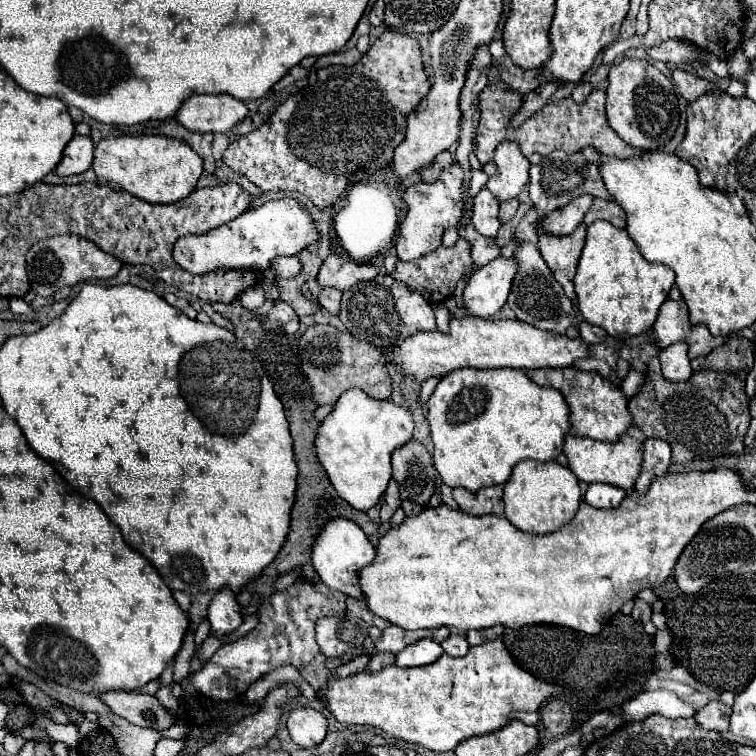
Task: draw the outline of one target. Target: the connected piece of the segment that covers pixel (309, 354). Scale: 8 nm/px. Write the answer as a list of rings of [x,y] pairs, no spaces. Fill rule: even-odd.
[[[330,324],[308,326],[298,344],[298,358],[304,376],[310,382],[314,404],[334,404],[342,392],[350,388],[364,390],[370,398],[386,400],[390,396],[390,378],[386,372],[384,348],[376,348],[368,342],[360,342],[348,332],[340,332]]]

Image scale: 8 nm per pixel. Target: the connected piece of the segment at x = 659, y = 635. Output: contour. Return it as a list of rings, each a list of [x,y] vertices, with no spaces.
[[[658,630],[654,636],[654,652],[668,652],[672,644],[670,630]]]

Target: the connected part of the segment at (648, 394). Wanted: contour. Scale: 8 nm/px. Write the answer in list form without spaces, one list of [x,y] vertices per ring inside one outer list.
[[[652,358],[640,392],[628,402],[632,426],[642,430],[646,438],[666,440],[672,448],[672,464],[686,464],[696,458],[710,460],[724,454],[740,456],[750,426],[744,380],[744,372],[720,374],[704,370],[692,374],[686,382],[668,382],[660,374],[658,358]]]

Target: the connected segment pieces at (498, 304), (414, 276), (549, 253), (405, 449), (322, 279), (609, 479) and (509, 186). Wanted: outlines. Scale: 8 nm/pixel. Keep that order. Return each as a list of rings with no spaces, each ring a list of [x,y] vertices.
[[[494,258],[478,268],[464,288],[464,308],[480,318],[492,318],[508,300],[518,262],[514,258]]]
[[[458,240],[452,248],[440,246],[440,248],[434,250],[432,254],[422,256],[422,258],[414,260],[414,262],[402,262],[402,260],[398,260],[396,270],[394,270],[390,276],[394,276],[396,280],[404,282],[406,286],[418,290],[418,292],[426,298],[426,302],[430,302],[430,304],[432,304],[432,302],[434,302],[434,304],[440,304],[440,302],[444,302],[446,298],[454,296],[458,280],[460,280],[462,276],[470,274],[472,270],[474,270],[474,264],[472,264],[472,258],[470,258],[470,244],[468,244],[466,240]]]
[[[580,224],[580,228],[576,228],[574,234],[570,234],[570,236],[540,234],[538,238],[540,238],[538,248],[540,248],[544,262],[550,266],[554,278],[564,288],[566,296],[570,300],[576,300],[574,274],[576,274],[576,266],[578,266],[582,248],[584,248],[586,224]]]
[[[410,440],[392,454],[392,478],[400,486],[400,498],[422,506],[428,504],[436,490],[432,458],[420,442]]]
[[[330,254],[316,276],[316,282],[320,288],[336,288],[340,292],[346,292],[350,286],[354,286],[360,280],[372,280],[378,274],[378,268],[372,264],[356,264],[348,258]]]
[[[622,434],[616,442],[602,442],[588,436],[566,436],[564,454],[570,470],[584,482],[606,482],[632,492],[642,462],[642,442],[630,434]]]
[[[502,142],[494,152],[494,162],[498,170],[488,180],[488,190],[496,196],[498,202],[516,198],[528,182],[530,162],[520,154],[516,142]]]

